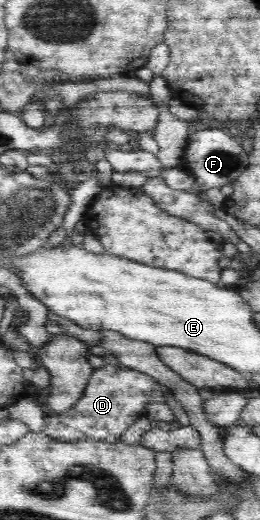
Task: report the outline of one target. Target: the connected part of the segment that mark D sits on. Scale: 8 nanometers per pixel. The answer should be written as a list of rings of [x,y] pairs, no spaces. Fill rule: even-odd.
[[[106,364],[103,367],[94,368],[82,396],[71,405],[68,411],[62,414],[47,414],[46,425],[42,431],[53,441],[77,442],[83,439],[95,439],[114,443],[120,441],[120,437],[138,421],[138,418],[146,414],[147,403],[164,403],[168,395],[171,395],[170,388],[145,373],[132,368],[120,368]]]

